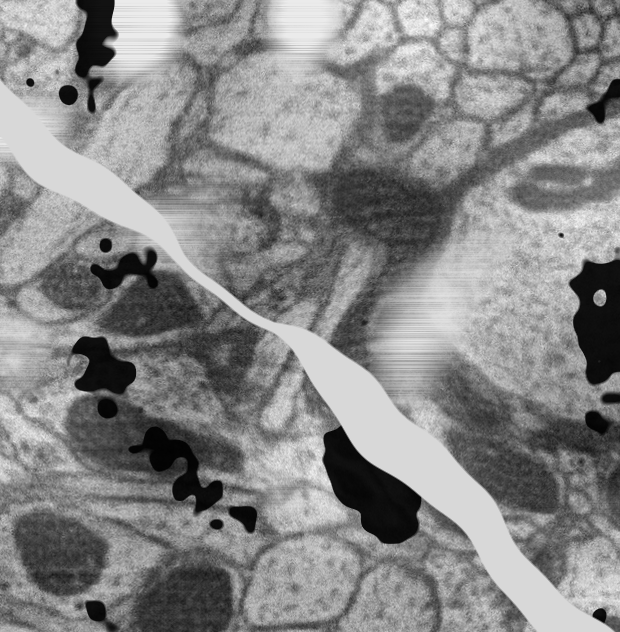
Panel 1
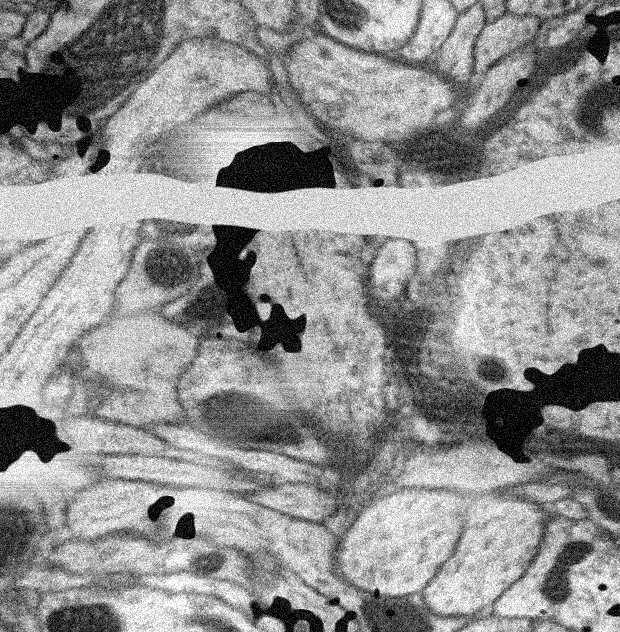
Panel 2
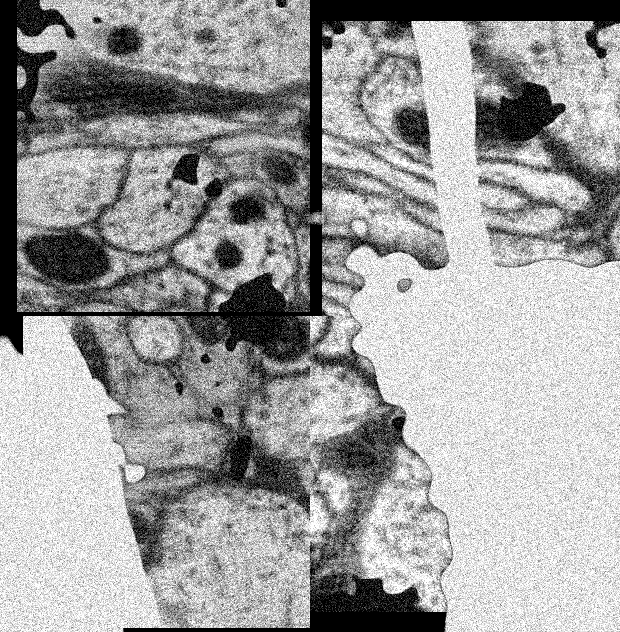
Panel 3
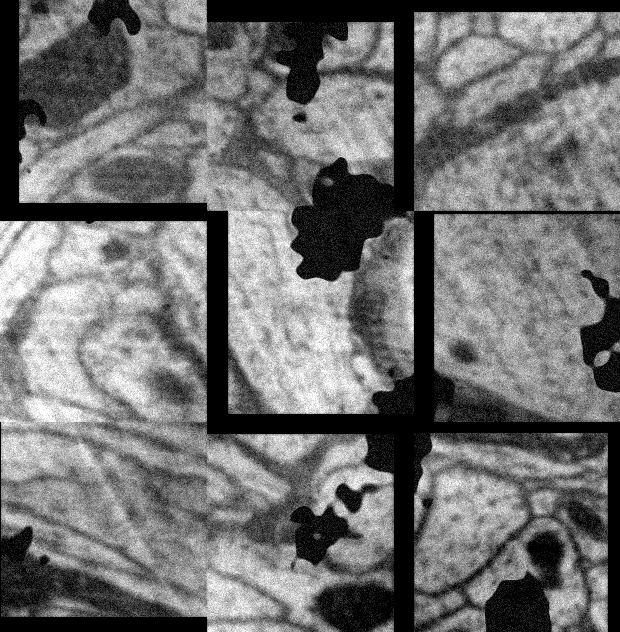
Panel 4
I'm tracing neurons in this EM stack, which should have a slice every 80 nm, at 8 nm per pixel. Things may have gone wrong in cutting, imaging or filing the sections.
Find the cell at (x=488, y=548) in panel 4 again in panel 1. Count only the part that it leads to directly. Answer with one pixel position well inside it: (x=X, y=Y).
(x=393, y=613)

